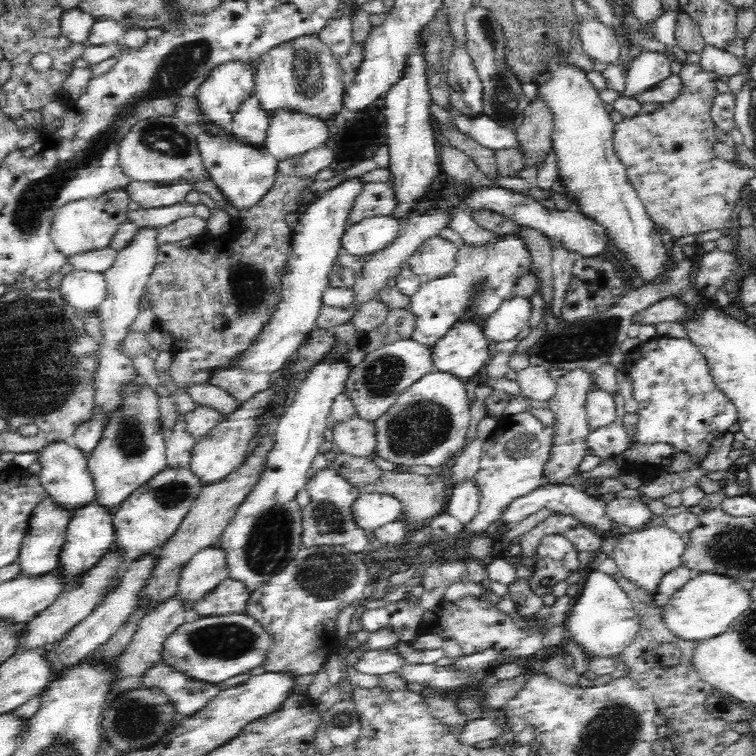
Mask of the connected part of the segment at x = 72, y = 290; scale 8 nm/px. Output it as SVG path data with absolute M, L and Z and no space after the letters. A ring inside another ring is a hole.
M86 271L68 273L58 286L64 302L81 314L94 314L104 300L106 281L103 274Z

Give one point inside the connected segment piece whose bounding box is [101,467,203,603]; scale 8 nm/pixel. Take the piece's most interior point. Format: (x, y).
(146, 521)

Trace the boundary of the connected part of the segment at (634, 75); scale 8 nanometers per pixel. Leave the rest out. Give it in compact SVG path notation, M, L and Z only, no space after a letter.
M656 51L640 53L628 65L624 90L620 94L628 98L635 98L635 96L652 90L659 82L672 74L671 61L672 57Z

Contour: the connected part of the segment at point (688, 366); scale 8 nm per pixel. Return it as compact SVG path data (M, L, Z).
M656 336L626 354L624 371L633 380L633 397L639 403L639 421L635 430L638 443L667 442L682 452L705 457L712 443L736 424L736 408L716 386L704 355L687 338Z

